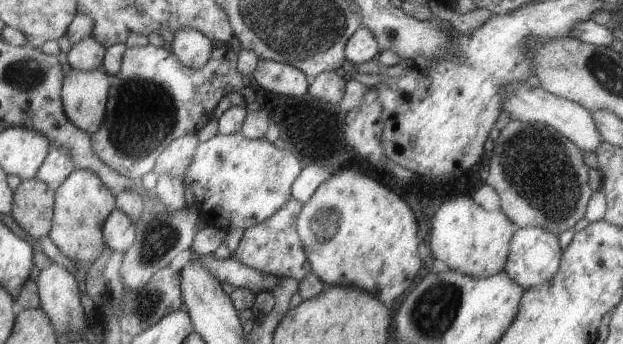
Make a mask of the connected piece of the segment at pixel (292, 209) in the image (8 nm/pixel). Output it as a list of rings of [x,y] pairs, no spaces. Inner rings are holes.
[[[291,198],[273,216],[244,231],[241,242],[231,258],[266,275],[284,276],[302,281],[311,270],[300,236],[296,229],[303,204]]]

